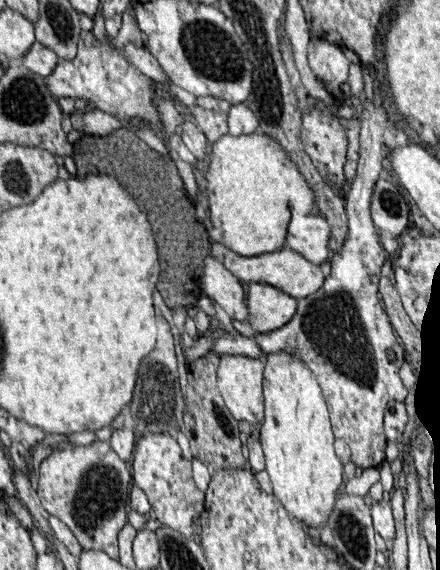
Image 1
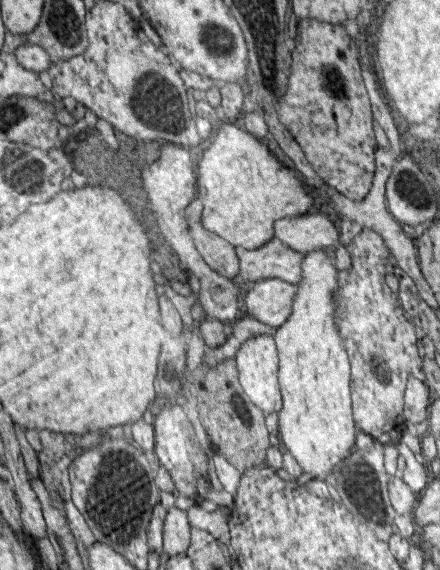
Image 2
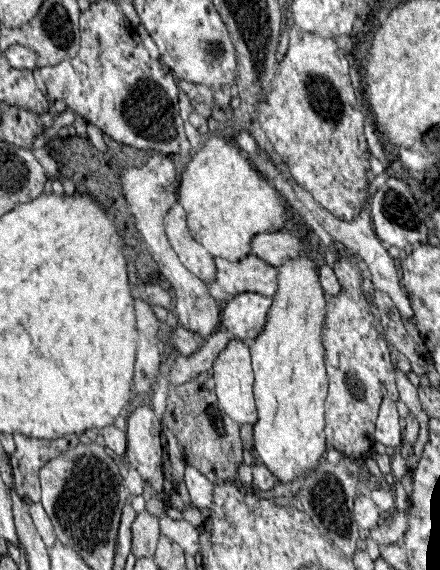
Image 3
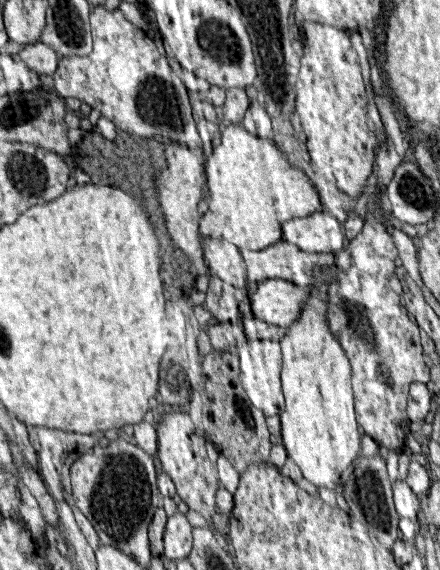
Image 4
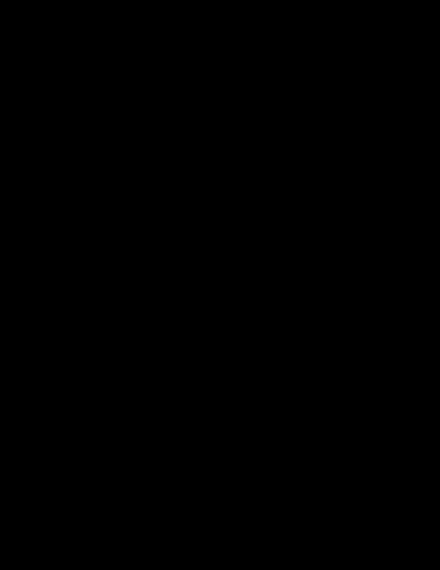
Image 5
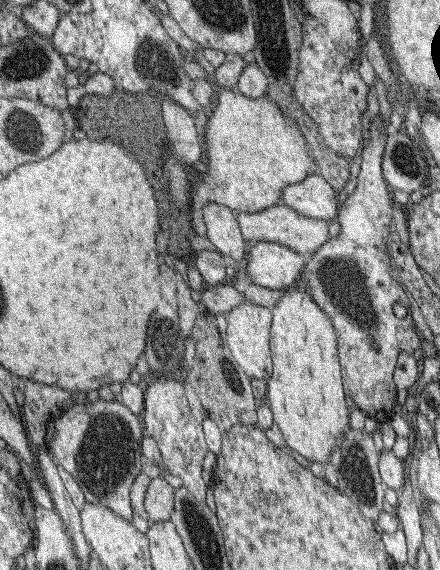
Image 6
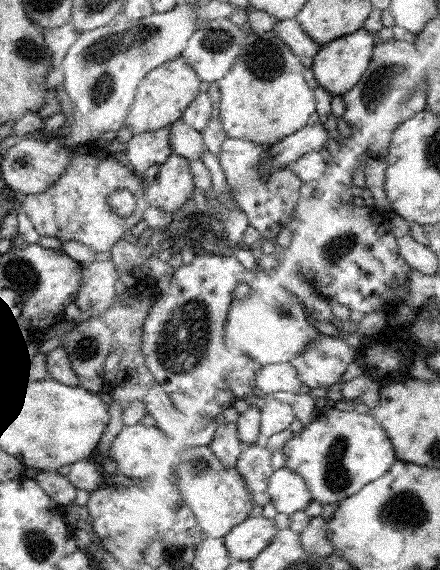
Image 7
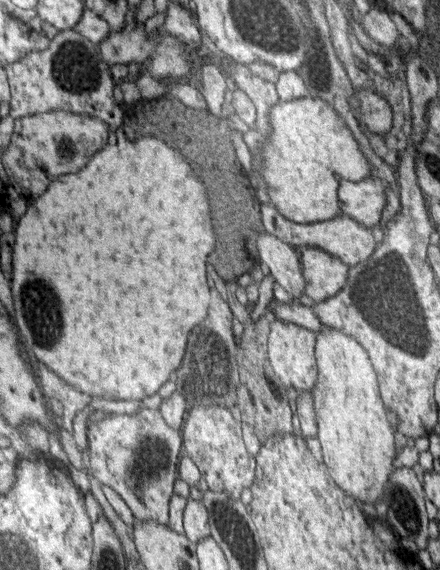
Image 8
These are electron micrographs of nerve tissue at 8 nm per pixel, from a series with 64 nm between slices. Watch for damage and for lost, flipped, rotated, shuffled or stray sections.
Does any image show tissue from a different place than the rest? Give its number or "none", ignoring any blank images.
7

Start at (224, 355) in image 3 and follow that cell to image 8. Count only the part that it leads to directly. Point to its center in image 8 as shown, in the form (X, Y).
(291, 349)

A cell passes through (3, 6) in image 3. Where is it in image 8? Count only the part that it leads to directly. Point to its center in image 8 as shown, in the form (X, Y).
(56, 5)

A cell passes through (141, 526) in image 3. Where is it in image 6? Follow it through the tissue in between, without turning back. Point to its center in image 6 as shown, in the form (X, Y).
(160, 496)

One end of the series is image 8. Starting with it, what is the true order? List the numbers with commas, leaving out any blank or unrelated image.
8, 1, 6, 4, 2, 3

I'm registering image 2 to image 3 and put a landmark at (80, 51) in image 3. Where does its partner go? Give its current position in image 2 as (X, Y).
(83, 47)

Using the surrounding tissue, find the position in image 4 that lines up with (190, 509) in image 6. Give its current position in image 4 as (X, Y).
(210, 549)

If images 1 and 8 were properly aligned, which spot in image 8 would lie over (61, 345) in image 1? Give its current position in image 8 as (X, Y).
(109, 311)

